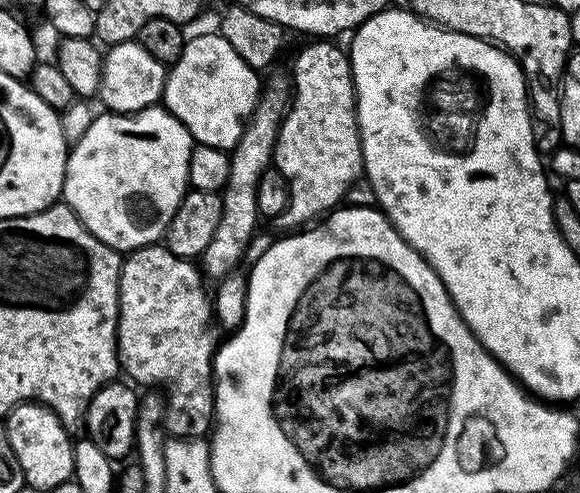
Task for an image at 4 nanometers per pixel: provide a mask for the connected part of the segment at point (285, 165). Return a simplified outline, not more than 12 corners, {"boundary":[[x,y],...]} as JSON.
{"boundary":[[316,39],[292,65],[274,168],[288,231],[364,173],[349,54]]}

